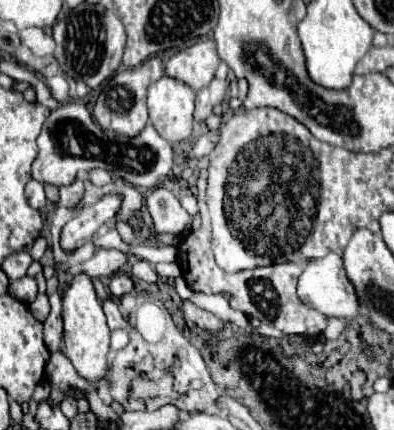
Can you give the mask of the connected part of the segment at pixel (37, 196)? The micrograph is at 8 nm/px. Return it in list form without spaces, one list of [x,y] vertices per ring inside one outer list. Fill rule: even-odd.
[[[30,180],[30,182],[26,184],[26,200],[28,200],[28,204],[30,204],[32,208],[42,210],[44,204],[46,204],[44,186],[42,186],[40,182],[36,182],[36,180]]]

